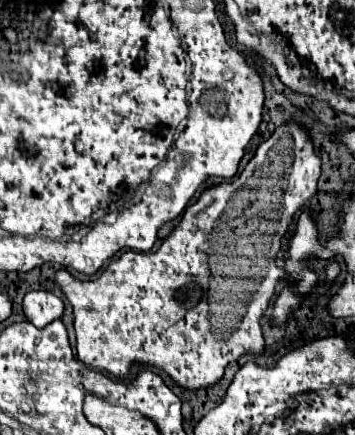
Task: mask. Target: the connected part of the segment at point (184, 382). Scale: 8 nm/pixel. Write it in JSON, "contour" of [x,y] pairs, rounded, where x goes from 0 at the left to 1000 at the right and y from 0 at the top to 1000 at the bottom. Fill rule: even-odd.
{"contour":[[[817,271],[727,336],[721,359],[693,377],[670,414],[580,437],[563,460],[518,487],[507,520],[462,552],[445,579],[349,579],[338,598],[304,607],[287,634],[259,648],[225,648],[189,621],[166,621],[158,653],[180,667],[208,708],[217,821],[237,837],[304,851],[332,869],[355,864],[377,832],[434,841],[468,851],[501,887],[524,897],[563,897],[608,883],[625,869],[631,846],[682,814],[732,814],[738,759],[727,731],[755,708],[772,662],[789,648],[777,584],[789,579],[794,547],[806,543],[834,483],[890,446],[896,409],[901,359],[885,349],[873,308],[834,271]],[[569,644],[592,667],[603,657],[603,671],[575,671],[575,690],[552,699],[552,708],[496,690],[496,671],[518,653],[524,662],[552,662]]]}

